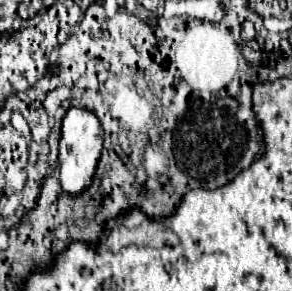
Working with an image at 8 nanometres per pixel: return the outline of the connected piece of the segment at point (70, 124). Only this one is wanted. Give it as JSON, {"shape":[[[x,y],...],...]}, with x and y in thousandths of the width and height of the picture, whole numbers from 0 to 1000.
{"shape":[[[236,371],[229,399],[216,405],[216,467],[202,488],[202,632],[216,660],[264,674],[291,646],[305,646],[346,536],[346,495],[353,495],[353,467],[332,399],[305,378]]]}

